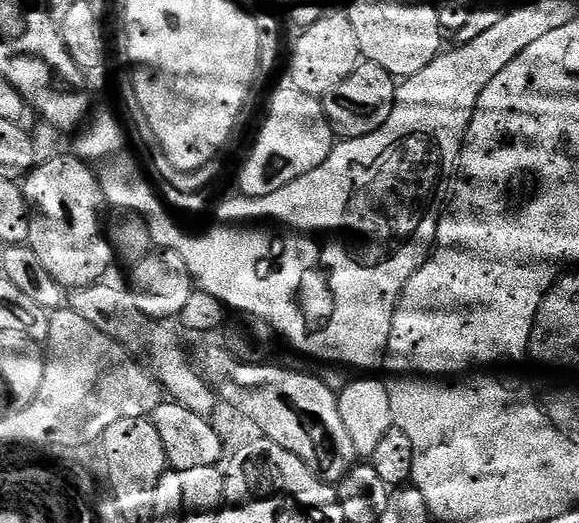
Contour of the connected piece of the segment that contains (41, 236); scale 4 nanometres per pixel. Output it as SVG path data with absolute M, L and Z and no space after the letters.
M72 154L57 156L54 160L38 163L33 171L24 177L23 187L25 200L29 204L29 248L33 256L59 282L62 287L72 290L86 288L98 283L101 276L112 264L115 264L115 253L106 229L101 228L101 208L106 207L105 195L101 193L101 184L97 175L83 160Z

